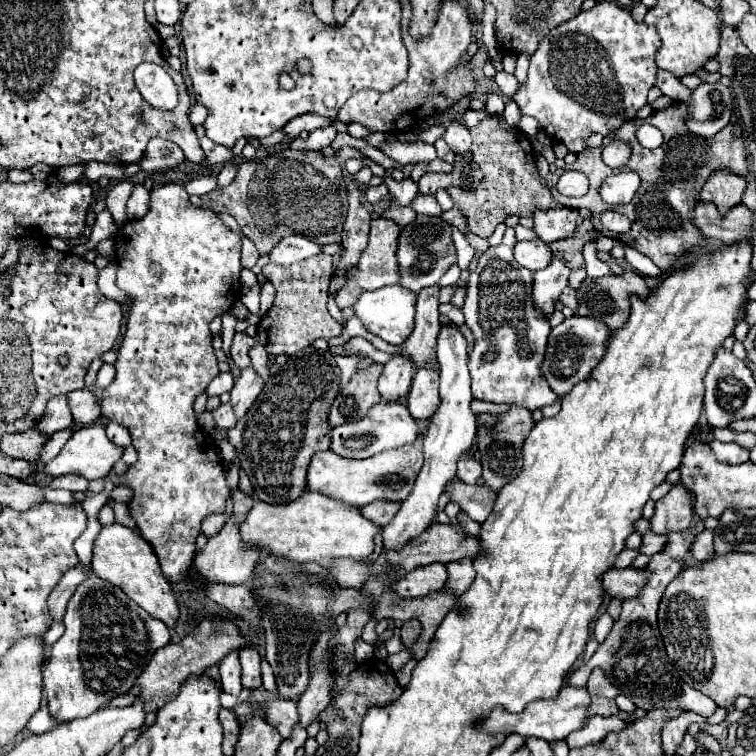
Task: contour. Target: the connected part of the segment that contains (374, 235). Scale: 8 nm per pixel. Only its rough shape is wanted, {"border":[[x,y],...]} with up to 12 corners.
{"border":[[372,218],[368,248],[336,294],[354,306],[366,290],[396,284],[400,226]]}

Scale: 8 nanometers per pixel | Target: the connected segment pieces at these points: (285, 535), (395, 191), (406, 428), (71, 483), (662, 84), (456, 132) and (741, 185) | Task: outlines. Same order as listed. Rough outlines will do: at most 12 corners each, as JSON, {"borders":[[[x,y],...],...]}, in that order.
{"borders":[[[316,492],[256,502],[244,542],[292,562],[362,562],[380,528]],[[385,173],[383,181],[401,206],[418,195],[413,180],[397,182]],[[380,402],[332,428],[330,450],[362,460],[412,444],[420,430],[404,404]],[[78,474],[54,478],[50,488],[84,492],[88,480]],[[658,70],[656,86],[664,96],[686,102],[692,90],[664,70]],[[458,120],[448,122],[444,140],[456,154],[470,152],[470,132]],[[714,172],[700,200],[726,214],[742,202],[748,180]]]}

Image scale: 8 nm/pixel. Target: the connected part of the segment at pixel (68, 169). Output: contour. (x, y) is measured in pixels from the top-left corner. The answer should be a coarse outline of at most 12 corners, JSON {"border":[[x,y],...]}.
{"border":[[84,164],[64,166],[56,172],[66,182],[84,178]]}

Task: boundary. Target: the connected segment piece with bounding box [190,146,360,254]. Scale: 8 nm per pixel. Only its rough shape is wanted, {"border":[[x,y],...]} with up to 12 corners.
{"border":[[282,150],[190,196],[226,212],[260,254],[304,234],[340,242],[348,196],[334,156]]}

